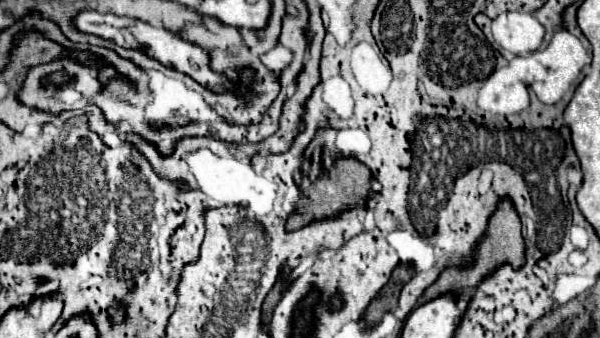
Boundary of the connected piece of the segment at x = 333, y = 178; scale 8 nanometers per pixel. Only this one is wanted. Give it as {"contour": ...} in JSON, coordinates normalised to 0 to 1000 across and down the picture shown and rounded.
{"contour":[[[588,464],[555,470],[552,506],[535,500],[525,530],[515,530],[515,571],[498,577],[495,618],[478,648],[478,683],[498,678],[498,672],[505,672],[515,654],[532,648],[532,642],[552,642],[552,636],[558,636],[562,624],[568,624],[575,612],[595,612],[618,565],[615,530],[618,530],[615,500],[605,482],[598,482],[595,470],[588,470]]]}

